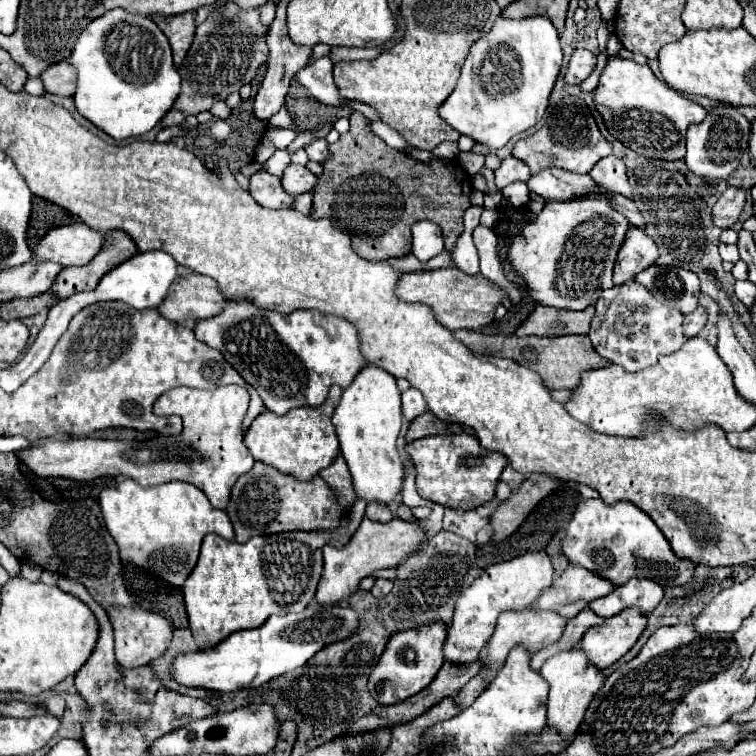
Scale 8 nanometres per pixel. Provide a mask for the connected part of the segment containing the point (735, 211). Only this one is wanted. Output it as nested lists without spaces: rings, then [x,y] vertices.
[[[727,187],[727,191],[719,197],[713,207],[713,223],[717,227],[731,227],[737,223],[745,205],[745,189]]]

